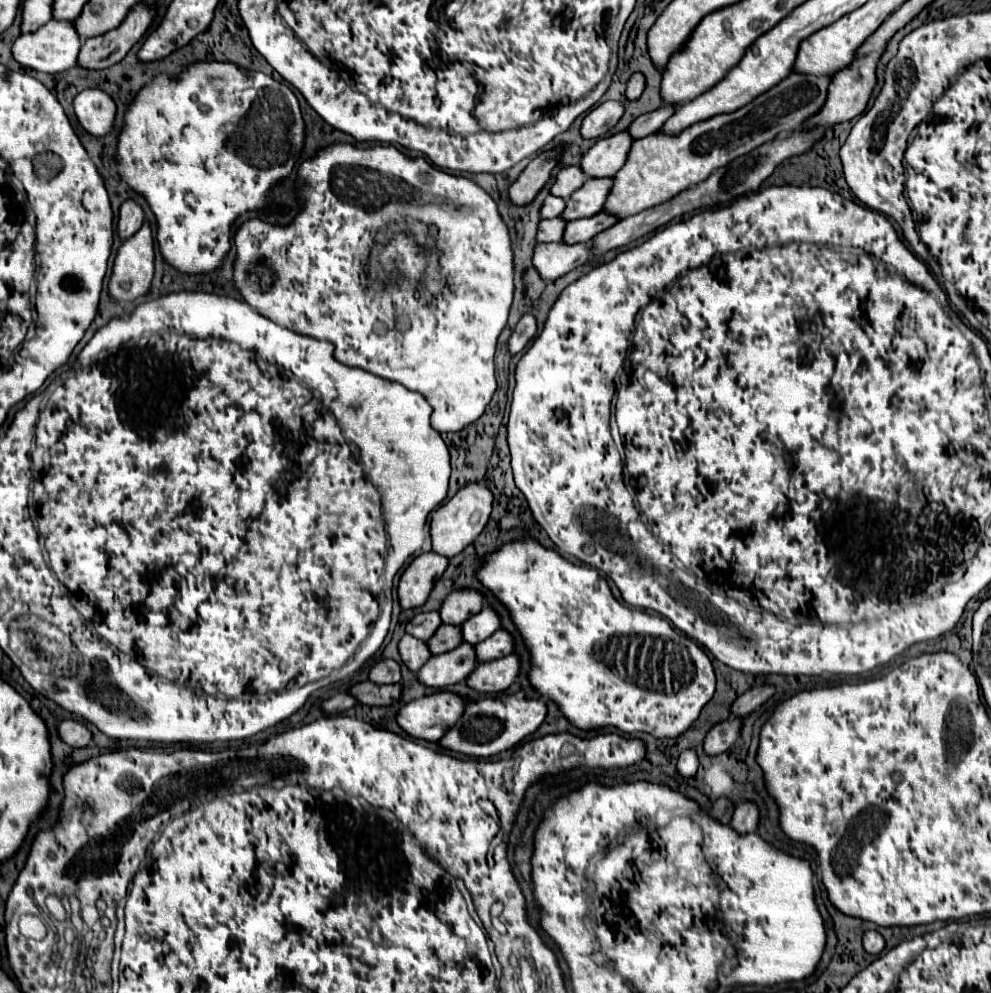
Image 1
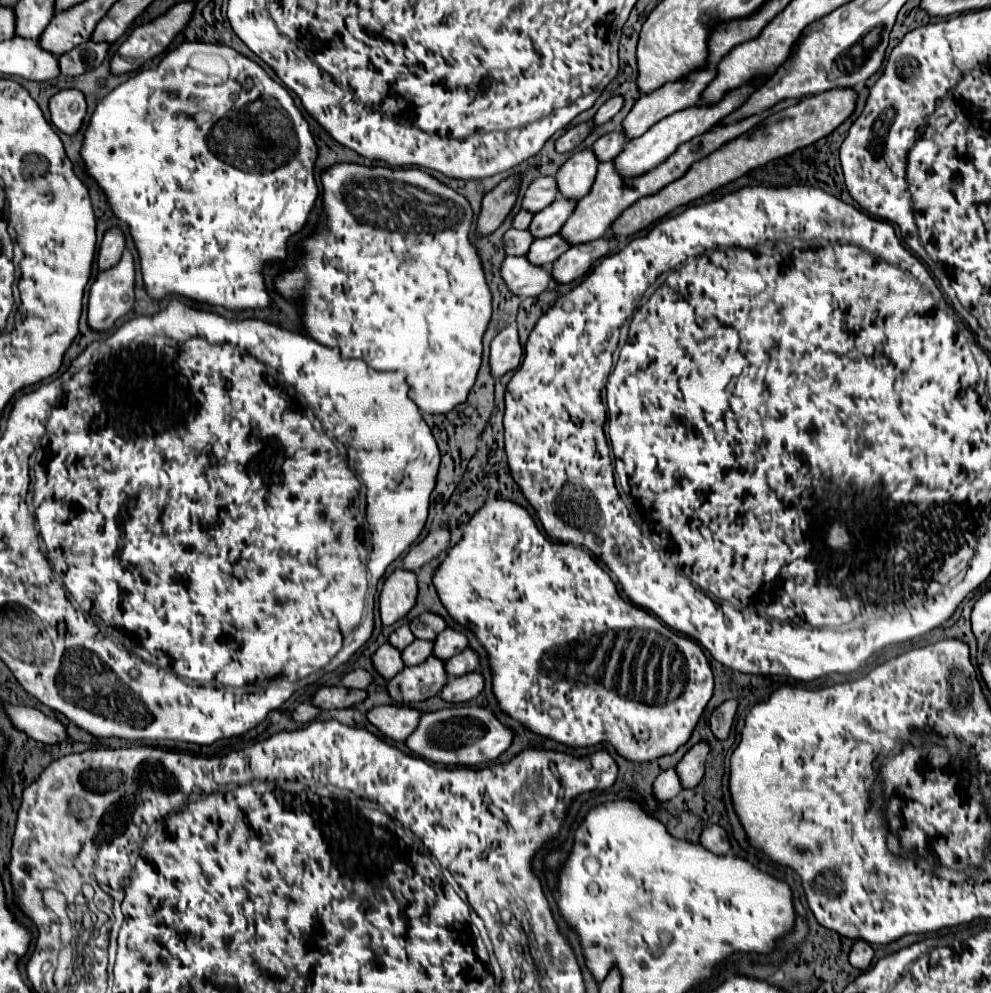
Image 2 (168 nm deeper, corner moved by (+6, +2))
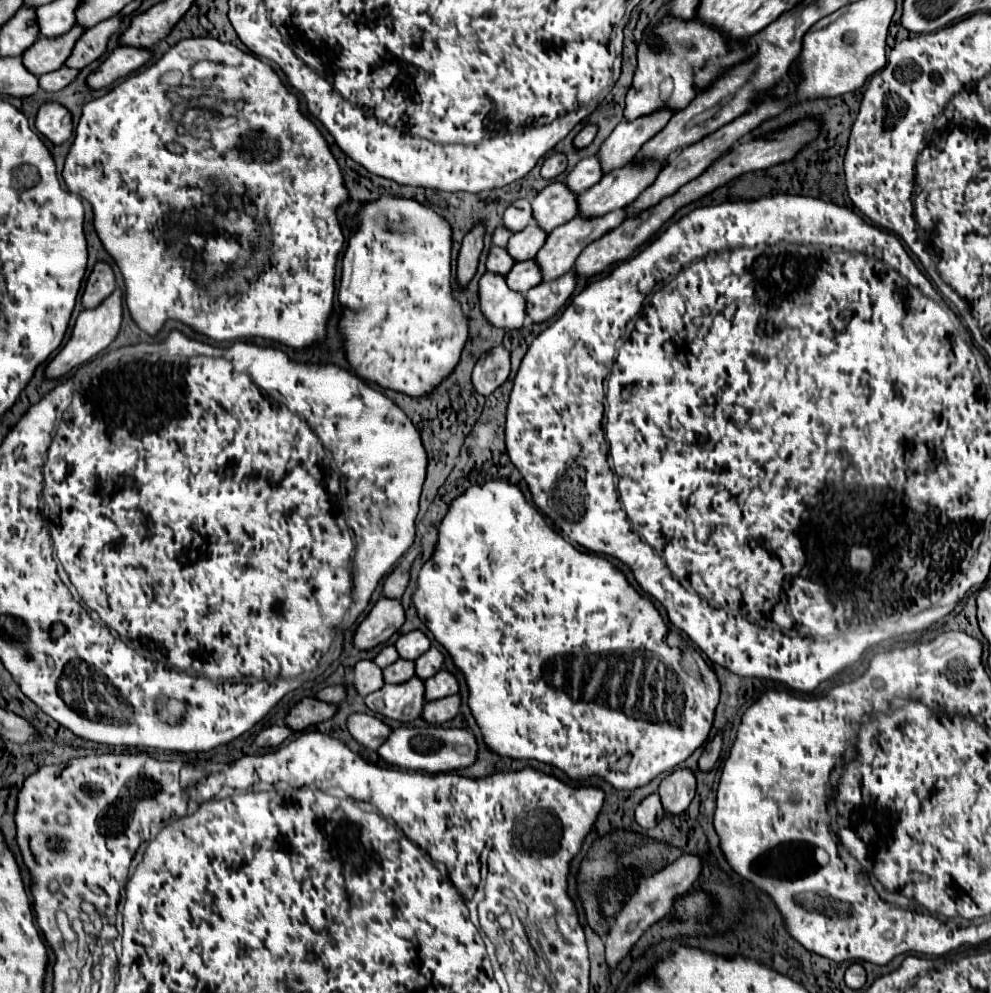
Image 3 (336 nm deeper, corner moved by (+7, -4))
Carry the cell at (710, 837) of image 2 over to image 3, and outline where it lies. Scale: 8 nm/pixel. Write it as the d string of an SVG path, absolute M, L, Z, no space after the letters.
M683 854L681 858L677 858L673 864L669 864L667 868L663 868L661 872L645 878L641 882L641 886L637 888L637 892L631 896L631 900L623 906L621 914L617 916L617 920L613 922L607 938L605 938L605 958L607 958L607 966L613 972L621 960L631 952L633 944L643 936L643 932L653 926L655 922L659 922L663 916L669 914L669 910L673 908L673 902L679 894L687 892L691 888L691 884L695 884L701 878L701 856L699 854Z

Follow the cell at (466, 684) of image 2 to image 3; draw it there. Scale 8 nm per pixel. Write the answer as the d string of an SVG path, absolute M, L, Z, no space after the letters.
M453 694L449 698L439 698L439 700L431 700L427 702L427 706L423 708L423 718L427 722L435 722L435 724L443 724L447 720L451 720L461 706L461 694Z

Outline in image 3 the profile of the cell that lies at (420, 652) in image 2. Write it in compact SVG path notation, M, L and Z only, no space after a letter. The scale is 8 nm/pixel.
M399 658L397 662L393 662L391 666L385 668L385 682L389 682L389 684L407 682L413 676L415 676L415 662L413 660Z

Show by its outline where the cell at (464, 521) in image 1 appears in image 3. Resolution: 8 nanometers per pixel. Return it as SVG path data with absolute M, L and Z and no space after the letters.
M399 562L395 566L395 570L385 578L385 586L383 586L383 596L393 596L393 598L401 598L407 584L409 584L409 576L411 576L411 566L413 562Z

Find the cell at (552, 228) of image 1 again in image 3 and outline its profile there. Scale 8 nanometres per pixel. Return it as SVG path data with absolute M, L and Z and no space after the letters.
M499 246L491 248L489 258L487 258L487 270L499 272L499 274L507 274L513 264L515 264L515 258L509 256L507 248L499 248Z

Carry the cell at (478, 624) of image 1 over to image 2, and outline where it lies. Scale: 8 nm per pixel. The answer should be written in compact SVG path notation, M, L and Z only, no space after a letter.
M446 628L444 632L440 632L440 636L436 636L432 656L440 658L440 660L448 660L448 658L460 654L466 646L468 646L468 640L462 632Z

